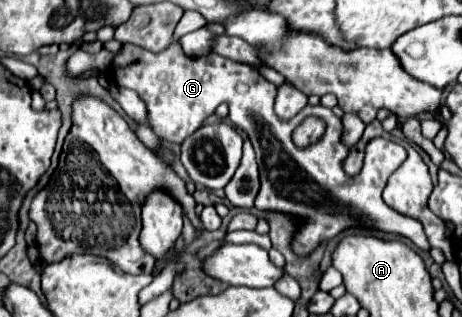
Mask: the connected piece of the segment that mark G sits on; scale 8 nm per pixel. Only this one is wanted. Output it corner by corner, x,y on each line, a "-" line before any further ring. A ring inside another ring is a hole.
126,44
124,50
116,54
112,68
118,86
136,90
144,100
148,124
154,134
170,144
182,144
186,136
190,136
204,124
208,116
214,114
216,106
228,102
230,122
246,132
256,150
262,182
256,208
264,212
290,214
298,220
298,230
290,242
290,248
296,256
310,256
320,246
320,242
328,242
348,228
368,228
386,234
398,234
412,240
420,250
430,250
422,222
394,212
382,200
382,190
388,176
406,160
406,150
400,144
374,138
366,148
366,164
362,172
352,178
342,168
342,162
348,156
348,146
342,142
342,120
330,108
320,104
306,106
292,120
280,120
274,112
274,84
262,78
248,64
228,60
214,52
190,58
178,44
158,54
-
310,114
326,120
328,128
316,144
300,150
292,144
290,136
294,128

